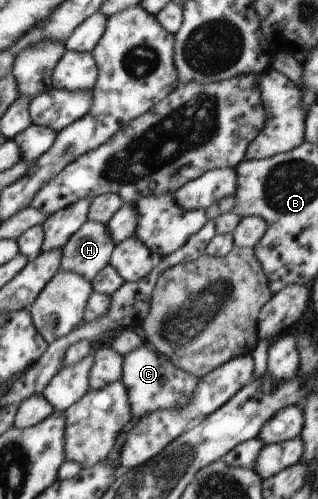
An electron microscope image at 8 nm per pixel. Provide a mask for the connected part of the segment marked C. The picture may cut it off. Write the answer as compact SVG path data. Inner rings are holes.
M149 345L134 349L123 357L121 381L126 386L132 416L137 420L157 411L183 407L192 397L200 377L175 366L164 354Z

